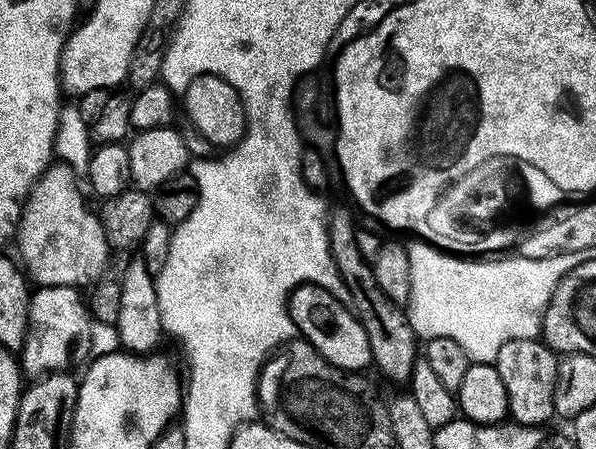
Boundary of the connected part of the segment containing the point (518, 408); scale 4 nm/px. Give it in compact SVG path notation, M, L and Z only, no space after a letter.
M514 338L498 350L494 363L498 378L502 378L502 386L506 386L508 416L515 423L531 428L547 425L547 420L554 416L554 382L560 365L557 353L543 339Z

